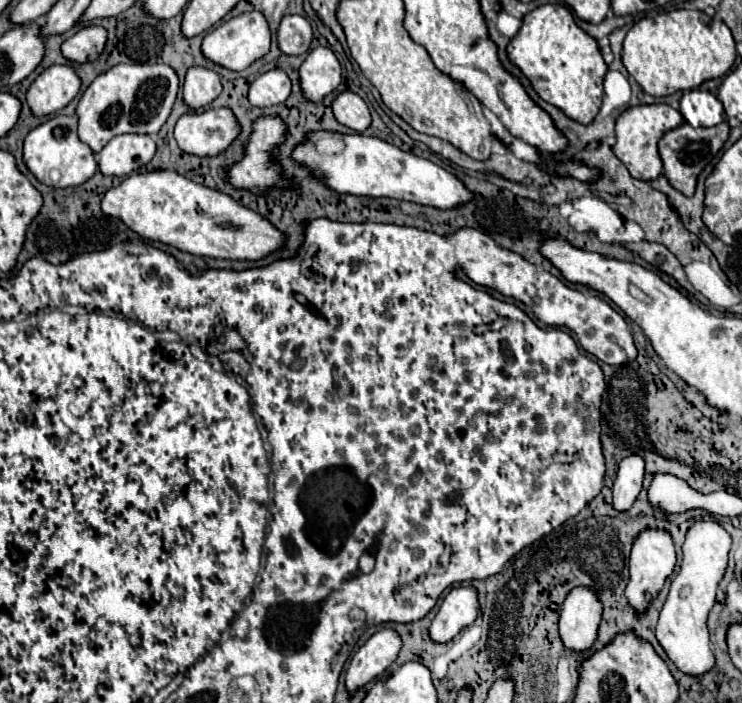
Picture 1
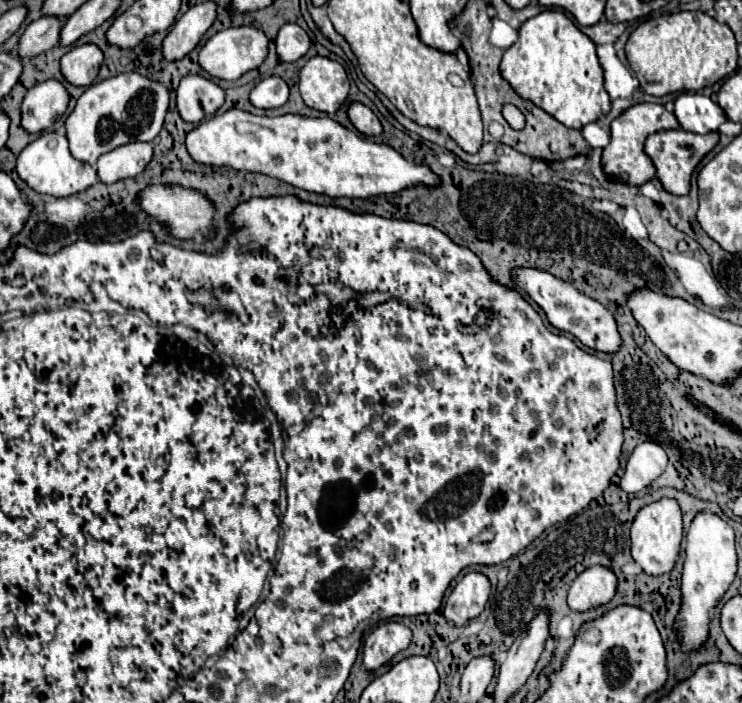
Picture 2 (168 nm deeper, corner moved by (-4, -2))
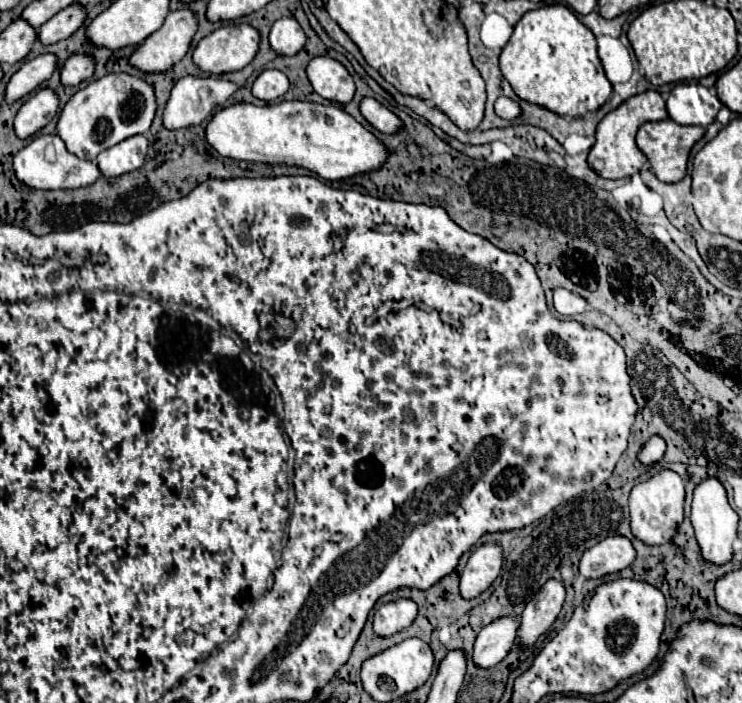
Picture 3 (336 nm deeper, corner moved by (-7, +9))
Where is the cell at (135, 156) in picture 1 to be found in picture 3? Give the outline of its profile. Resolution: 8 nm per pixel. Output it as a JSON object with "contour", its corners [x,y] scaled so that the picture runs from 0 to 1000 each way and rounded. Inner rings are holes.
{"contour":[[[187,191],[166,199],[166,205],[155,205],[155,211],[144,211],[131,222],[131,233],[139,250],[163,250],[179,245],[193,236],[198,222],[201,199]]]}

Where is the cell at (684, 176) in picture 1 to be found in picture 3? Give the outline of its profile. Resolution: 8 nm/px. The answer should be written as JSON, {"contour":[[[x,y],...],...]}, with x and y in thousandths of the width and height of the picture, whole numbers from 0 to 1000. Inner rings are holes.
{"contour":[[[904,168],[891,171],[891,174],[872,174],[861,182],[858,188],[858,208],[864,216],[872,222],[883,250],[891,259],[915,259],[926,248],[926,228],[929,228],[929,213],[934,211],[937,202],[942,202],[950,191],[947,179],[920,179],[910,176]]]}

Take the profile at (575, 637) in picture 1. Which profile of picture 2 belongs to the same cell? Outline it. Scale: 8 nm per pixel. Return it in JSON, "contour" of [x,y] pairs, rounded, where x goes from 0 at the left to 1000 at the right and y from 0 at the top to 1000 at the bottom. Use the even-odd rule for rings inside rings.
{"contour":[[[798,804],[787,809],[768,832],[765,861],[774,869],[792,869],[819,858],[830,844],[833,821],[822,807]]]}

